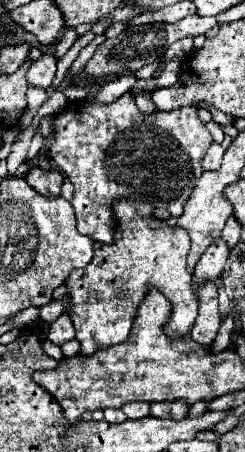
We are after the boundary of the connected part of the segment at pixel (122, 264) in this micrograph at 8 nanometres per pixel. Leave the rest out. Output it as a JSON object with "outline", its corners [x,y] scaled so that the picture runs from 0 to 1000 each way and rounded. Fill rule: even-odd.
{"outline":[[[527,436],[461,440],[461,480],[469,480],[469,489],[478,489],[478,507],[469,507],[469,520],[461,520],[461,538],[445,538],[445,542],[388,538],[388,569],[371,573],[371,582],[363,582],[347,595],[306,595],[306,600],[290,600],[290,608],[273,613],[273,626],[265,626],[265,631],[273,631],[273,648],[265,648],[265,653],[282,657],[282,670],[265,675],[265,692],[290,697],[290,710],[298,710],[306,732],[314,732],[314,754],[331,759],[331,785],[347,785],[347,790],[380,785],[380,781],[404,777],[404,772],[437,772],[437,768],[453,768],[453,763],[469,763],[469,759],[510,759],[510,754],[518,754],[527,732],[535,732],[535,715],[543,715],[543,706],[551,706],[551,688],[559,688],[567,670],[584,666],[584,657],[600,653],[608,631],[641,635],[641,639],[698,666],[698,675],[706,675],[698,706],[690,706],[690,715],[673,719],[673,723],[682,723],[682,741],[755,741],[755,737],[771,737],[780,723],[788,723],[788,715],[796,715],[796,697],[804,697],[804,657],[796,657],[796,648],[788,648],[780,604],[763,604],[763,582],[755,582],[763,560],[771,560],[771,520],[763,520],[763,511],[747,511],[739,502],[698,502],[698,498],[682,498],[673,489],[624,480],[624,458],[616,458],[616,454],[543,445],[543,440],[527,440]]]}

